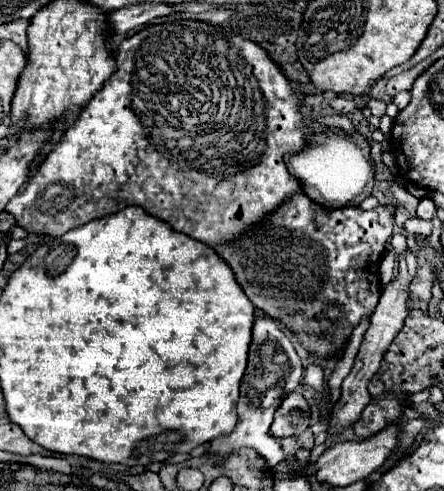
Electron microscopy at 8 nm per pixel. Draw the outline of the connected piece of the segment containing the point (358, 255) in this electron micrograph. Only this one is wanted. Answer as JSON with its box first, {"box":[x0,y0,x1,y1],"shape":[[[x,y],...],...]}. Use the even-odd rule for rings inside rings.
{"box":[214,192,394,358],"shape":[[[294,192],[270,216],[260,220],[260,224],[232,242],[214,246],[214,252],[232,268],[236,282],[256,310],[290,328],[290,332],[310,354],[316,358],[328,358],[344,350],[352,330],[362,318],[368,318],[374,312],[380,300],[382,284],[378,266],[384,256],[386,242],[394,232],[394,212],[394,204],[378,204],[366,212],[354,206],[338,208],[338,212],[322,212],[322,208],[314,208],[302,192]],[[328,304],[338,306],[342,314],[334,320],[328,318]]]}

